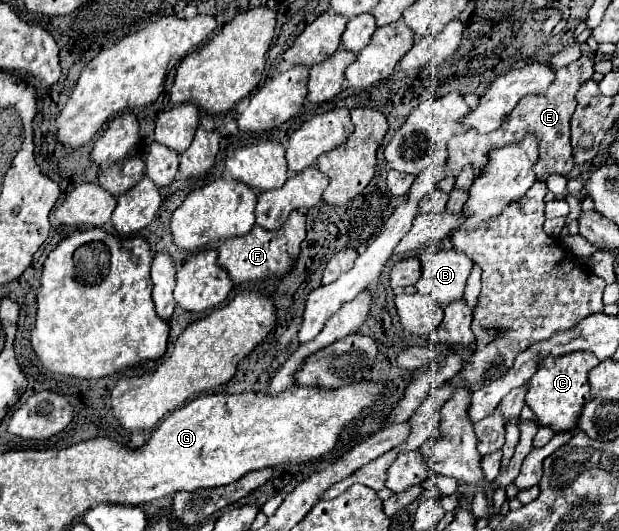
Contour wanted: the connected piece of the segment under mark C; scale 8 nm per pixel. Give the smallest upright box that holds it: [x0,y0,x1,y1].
[526,352,600,434]

